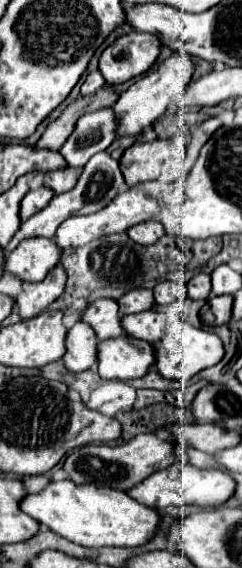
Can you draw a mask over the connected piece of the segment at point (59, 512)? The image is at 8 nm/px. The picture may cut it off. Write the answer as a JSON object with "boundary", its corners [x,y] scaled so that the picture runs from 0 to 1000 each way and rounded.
{"boundary":[[[285,843],[211,847],[153,871],[95,875],[79,893],[153,921],[202,928],[219,938],[351,963],[566,963],[607,956],[657,921],[657,907],[632,896],[566,886],[508,864],[393,854],[302,854]]]}

